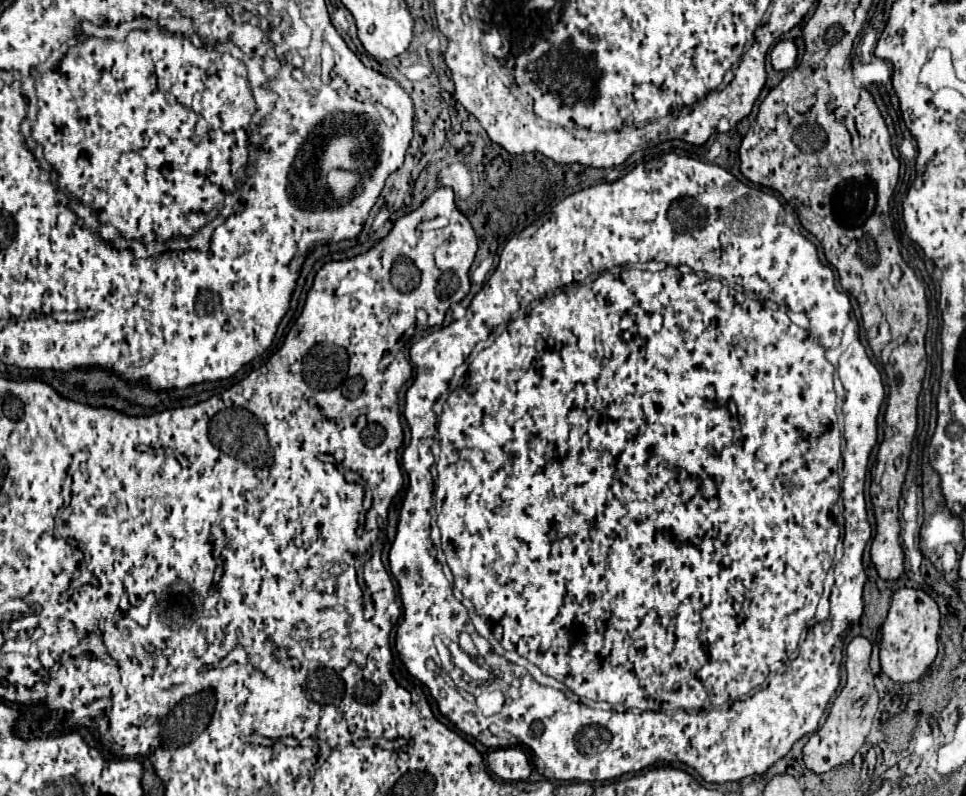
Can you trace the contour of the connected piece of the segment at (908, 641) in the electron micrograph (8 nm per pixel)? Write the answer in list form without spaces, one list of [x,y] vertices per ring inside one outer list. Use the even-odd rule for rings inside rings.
[[[903,587],[893,593],[887,621],[883,623],[881,639],[881,667],[895,683],[909,683],[919,679],[937,655],[939,633],[939,609],[937,603],[922,589]],[[917,607],[923,607],[923,615],[917,615]]]

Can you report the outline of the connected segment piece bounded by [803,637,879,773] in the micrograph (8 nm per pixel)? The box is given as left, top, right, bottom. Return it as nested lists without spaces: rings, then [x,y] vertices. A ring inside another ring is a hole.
[[[855,637],[847,645],[845,669],[847,669],[847,683],[839,697],[835,699],[833,707],[823,725],[809,737],[807,745],[803,747],[803,761],[815,773],[825,773],[837,765],[849,763],[853,755],[861,749],[865,737],[869,735],[873,715],[877,713],[879,695],[875,691],[873,675],[869,671],[869,657],[871,657],[871,643],[865,637]]]

